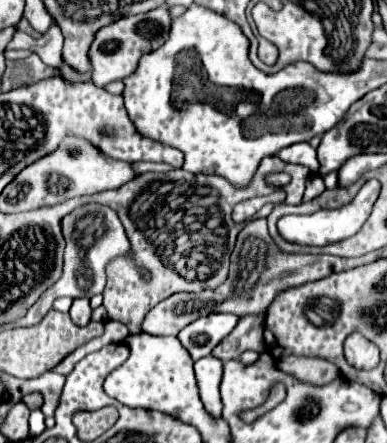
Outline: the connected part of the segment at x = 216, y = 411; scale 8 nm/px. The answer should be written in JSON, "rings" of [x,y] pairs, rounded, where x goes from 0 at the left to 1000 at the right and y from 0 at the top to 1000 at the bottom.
{"rings":[[[535,804],[504,817],[504,853],[514,871],[514,894],[519,894],[530,926],[550,944],[571,944],[571,926],[576,926],[571,894],[566,894],[571,835],[576,835],[576,817],[550,804]]]}

